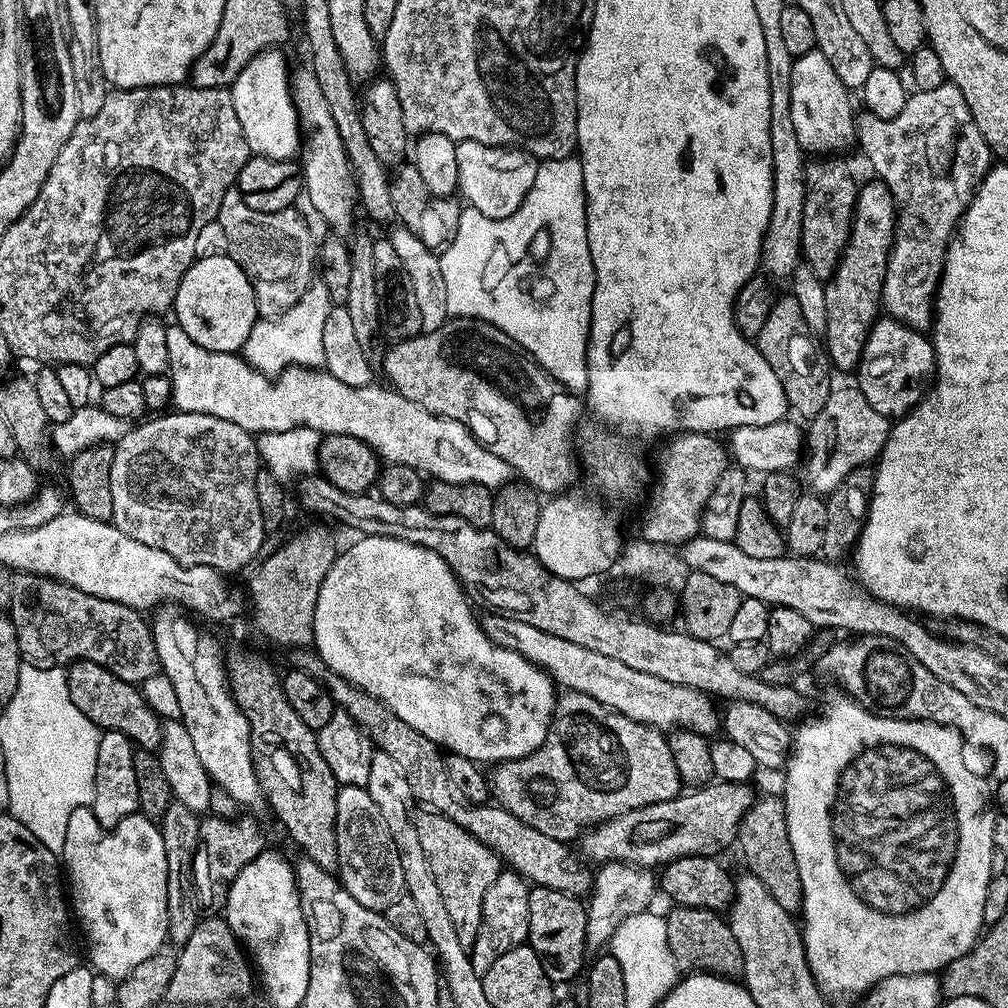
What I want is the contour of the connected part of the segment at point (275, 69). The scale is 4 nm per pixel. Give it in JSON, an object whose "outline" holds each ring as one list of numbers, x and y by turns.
{"outline":[[278,51,257,53,233,81,230,91,249,153,275,160,296,160,302,152,298,105,290,83,290,70,284,66,284,56]]}

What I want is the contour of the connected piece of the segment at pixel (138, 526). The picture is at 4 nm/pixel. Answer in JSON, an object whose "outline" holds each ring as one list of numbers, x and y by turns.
{"outline":[[172,410,167,414,153,415,151,418,153,420,145,419,129,427,128,433,114,444,116,450,114,466,110,466,110,494,114,494,114,514,111,523,115,524,118,530,122,530,122,534,130,534,130,538,170,554,170,558,174,558,179,564,210,566,225,574,236,572,239,568,246,567,248,563,251,565,261,555,260,547,266,539,262,510,258,510,258,494,256,493,256,476,262,470,262,461,260,453,256,450,253,433,242,430,242,426,234,426,234,422,226,422,226,418,214,418,210,414]]}

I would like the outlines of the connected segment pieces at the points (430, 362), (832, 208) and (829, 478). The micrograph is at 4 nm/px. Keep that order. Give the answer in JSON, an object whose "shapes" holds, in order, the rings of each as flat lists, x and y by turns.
{"shapes":[[[458,316,449,318,438,330,421,331,420,335,408,340,395,341,391,347,389,352,387,349,383,353,382,361,388,375,387,383,395,391,435,416,467,424,477,442,504,459,513,473,520,472,524,479,521,481,537,493,560,494,571,489,568,487,576,476,576,464,578,468,578,456,572,453,571,436,580,408,582,412,581,397,563,388,545,368,522,354,521,348,506,333,493,324]],[[836,154,812,158,804,165,806,206,802,210,800,250,803,263,814,270,817,278,827,282,840,265,840,256,852,235,852,210,856,207,858,180,852,177,848,164]],[[833,387,830,398,826,398,826,406,822,406,817,416,811,417,809,424,812,425,806,428,806,455,802,460,802,480,817,494,834,491,854,469,871,465,879,457,884,443,888,440,889,417,878,414,878,410,874,410,874,406,866,402,859,387,851,387]]]}

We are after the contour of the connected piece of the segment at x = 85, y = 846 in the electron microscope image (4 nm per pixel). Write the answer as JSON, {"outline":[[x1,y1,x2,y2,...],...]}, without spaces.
{"outline":[[91,807,79,808,74,810,74,814,70,814,70,822,66,822,66,842,62,853,62,868,66,873,66,888,70,893,70,908,80,919,80,928,84,931,84,936,88,939,88,956,91,967,95,969,99,975,107,976,113,982,119,982,125,976,135,970,138,966,142,966,142,962,146,962,146,958,150,958,159,950,165,947,168,940,168,919,166,918,166,878,168,871,166,870,166,846,162,842,162,834,159,827,153,821,149,820,143,814,127,816,122,818,122,822,118,822,118,826,110,829,104,829,98,822,98,818,94,818]]}

